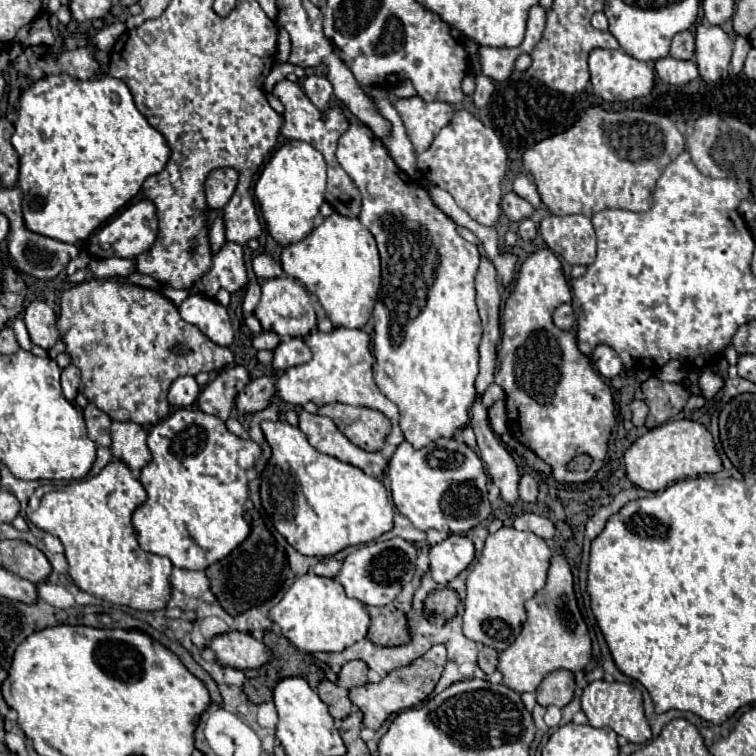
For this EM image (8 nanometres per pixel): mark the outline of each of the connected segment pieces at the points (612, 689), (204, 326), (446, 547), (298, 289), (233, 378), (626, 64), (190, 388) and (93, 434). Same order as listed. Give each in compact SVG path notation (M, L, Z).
M591 682L581 696L581 706L583 712L589 718L589 724L595 728L613 728L619 736L627 738L629 742L635 744L645 744L651 738L651 728L647 724L647 718L643 714L643 698L639 688L635 688L633 684L625 684L625 682Z
M191 294L179 304L179 312L185 322L197 326L211 342L229 346L233 342L233 328L227 308L213 298Z
M451 534L443 542L431 546L431 576L437 584L445 586L459 572L463 572L475 558L473 542L463 534Z
M277 276L263 282L263 294L255 308L255 316L263 330L275 332L279 336L307 336L315 328L315 310L305 286L289 276Z
M237 366L237 370L225 370L203 388L197 406L205 414L213 414L225 422L233 410L235 394L241 392L249 380L249 372L243 366Z
M595 48L589 56L589 70L591 70L591 86L593 92L605 102L629 102L647 96L655 84L655 70L649 68L647 62L641 62L629 56L625 50L603 50Z
M179 376L169 388L169 404L175 408L193 406L199 396L199 384L195 376Z
M87 404L83 414L85 414L85 424L87 424L89 438L97 446L111 446L111 434L109 434L111 418L103 410L99 410L95 404Z

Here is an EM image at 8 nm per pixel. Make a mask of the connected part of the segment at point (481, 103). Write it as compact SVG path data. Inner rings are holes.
M479 74L475 84L477 84L477 88L475 88L475 94L473 94L473 102L475 102L477 108L485 108L489 104L489 98L491 98L493 90L495 90L493 82L491 82L491 78Z

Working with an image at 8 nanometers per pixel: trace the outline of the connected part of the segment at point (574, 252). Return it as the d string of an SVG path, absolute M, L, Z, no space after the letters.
M547 216L541 220L539 234L547 246L569 264L591 266L595 262L595 230L587 216Z

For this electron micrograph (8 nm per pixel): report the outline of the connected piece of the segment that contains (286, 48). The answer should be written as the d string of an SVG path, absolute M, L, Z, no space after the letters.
M279 28L279 48L277 48L277 60L279 60L279 62L287 62L289 52L291 52L291 40L289 40L289 34L287 34L283 28Z

